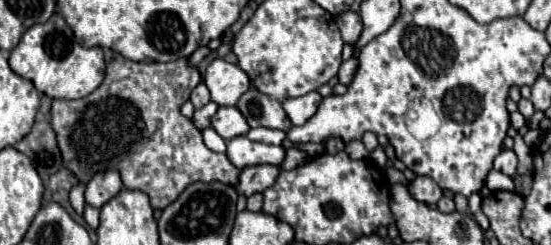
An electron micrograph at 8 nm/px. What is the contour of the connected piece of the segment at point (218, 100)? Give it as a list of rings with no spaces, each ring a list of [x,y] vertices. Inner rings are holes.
[[[214,59],[208,65],[204,83],[216,105],[236,105],[236,101],[250,89],[250,77],[238,65],[224,59]]]

